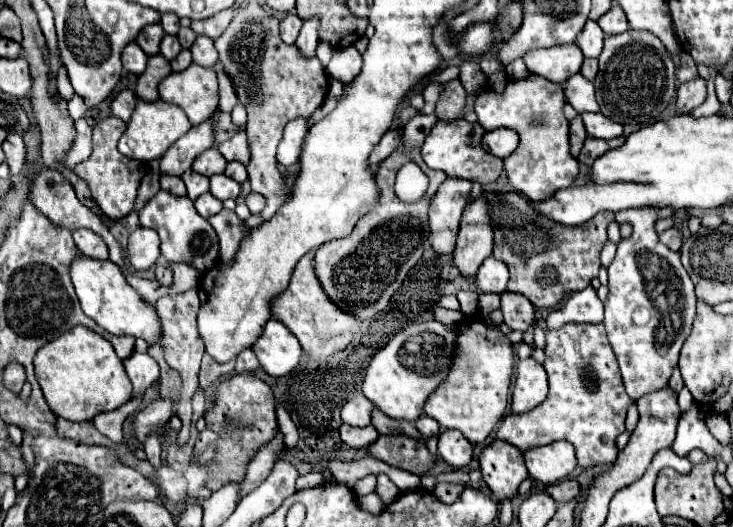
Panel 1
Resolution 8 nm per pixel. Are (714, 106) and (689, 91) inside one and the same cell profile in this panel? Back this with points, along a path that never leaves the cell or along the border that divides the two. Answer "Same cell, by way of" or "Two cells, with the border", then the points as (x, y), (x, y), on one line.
Two cells, with the border (691, 114), (691, 112), (695, 108), (702, 105), (702, 103), (705, 101), (707, 97), (707, 82)

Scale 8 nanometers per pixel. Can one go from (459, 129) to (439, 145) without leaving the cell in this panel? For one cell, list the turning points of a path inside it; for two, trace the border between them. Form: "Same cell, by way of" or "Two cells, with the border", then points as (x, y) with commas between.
Same cell, by way of (452, 142)

